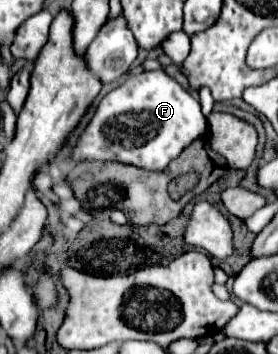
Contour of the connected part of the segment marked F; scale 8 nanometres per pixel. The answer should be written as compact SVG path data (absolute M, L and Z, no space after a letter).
M163 70L153 72L141 72L139 76L131 76L125 82L121 82L117 88L107 92L97 108L93 110L93 116L79 136L77 144L71 150L73 164L79 164L83 160L101 160L101 162L121 162L131 164L143 170L165 170L171 160L175 160L193 140L203 138L207 134L207 120L201 114L199 102L171 76L167 76Z

